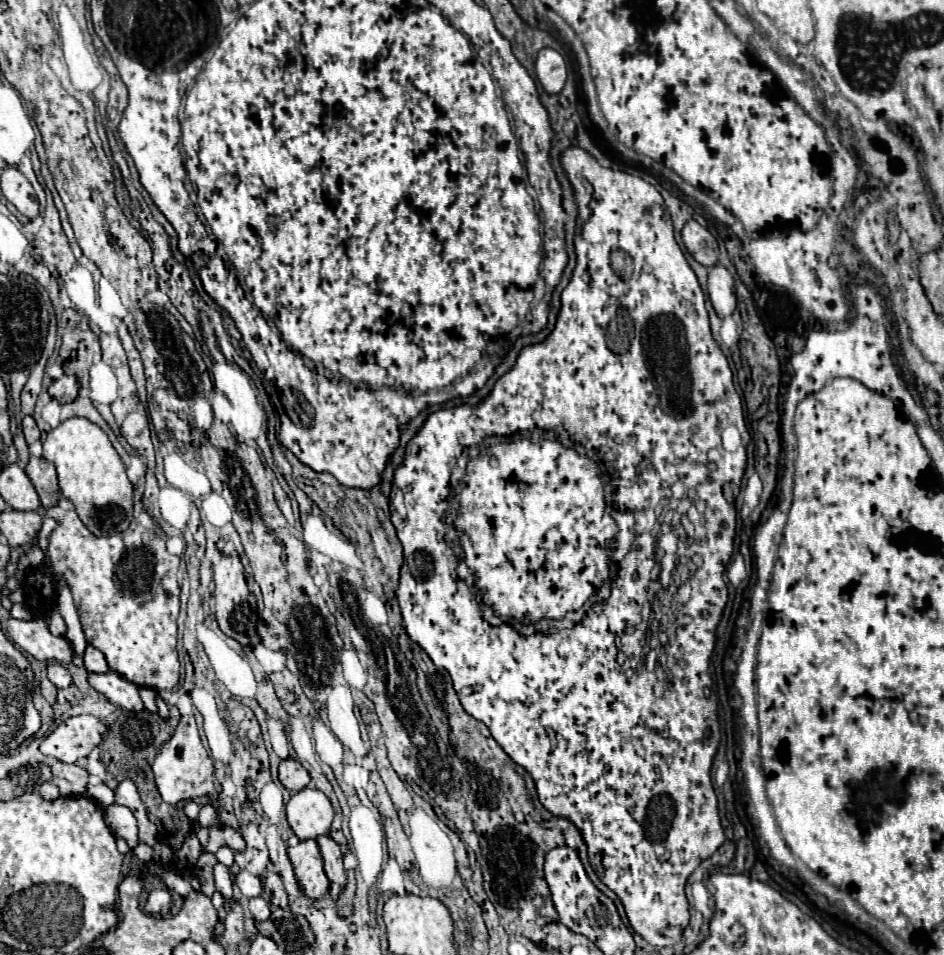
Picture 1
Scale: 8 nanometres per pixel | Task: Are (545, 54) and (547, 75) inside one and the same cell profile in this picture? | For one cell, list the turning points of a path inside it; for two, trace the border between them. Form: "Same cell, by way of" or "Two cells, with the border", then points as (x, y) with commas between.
Same cell, by way of (548, 64)

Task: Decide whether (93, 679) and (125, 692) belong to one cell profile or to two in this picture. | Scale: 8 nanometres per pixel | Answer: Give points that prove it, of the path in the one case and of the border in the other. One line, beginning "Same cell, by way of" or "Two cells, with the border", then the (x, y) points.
Same cell, by way of (122, 695)

